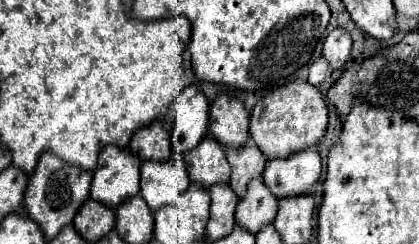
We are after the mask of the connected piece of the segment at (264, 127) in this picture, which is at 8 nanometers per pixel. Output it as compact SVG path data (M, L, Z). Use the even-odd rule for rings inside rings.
M292 80L256 102L250 118L250 138L266 158L286 158L296 150L316 146L326 134L326 124L328 108L322 92L306 80Z

